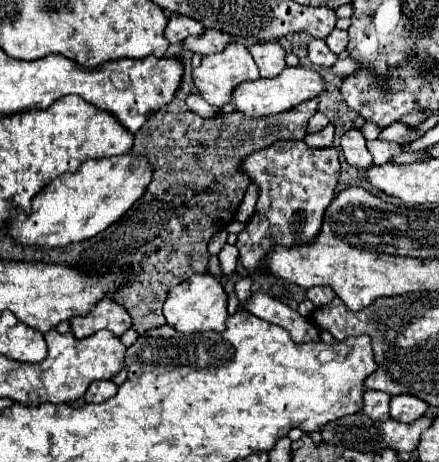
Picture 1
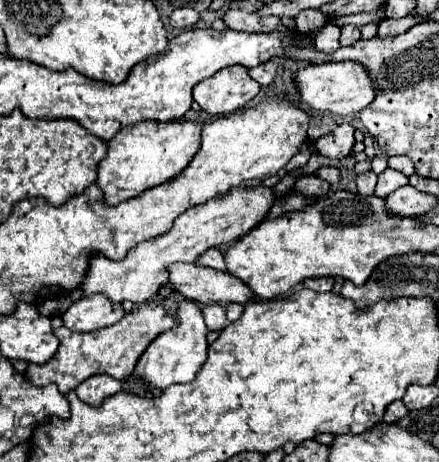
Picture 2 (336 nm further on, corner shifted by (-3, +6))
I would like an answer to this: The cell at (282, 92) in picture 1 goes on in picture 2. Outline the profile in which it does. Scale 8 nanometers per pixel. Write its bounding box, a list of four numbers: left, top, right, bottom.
[295,61,375,117]

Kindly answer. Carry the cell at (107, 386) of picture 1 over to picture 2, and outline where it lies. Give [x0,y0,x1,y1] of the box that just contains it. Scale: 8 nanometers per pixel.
[75,375,123,407]

